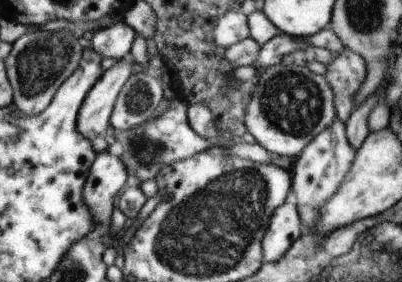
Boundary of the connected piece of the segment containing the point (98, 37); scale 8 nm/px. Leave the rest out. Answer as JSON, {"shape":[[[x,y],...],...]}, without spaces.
{"shape":[[[123,20],[94,32],[91,42],[100,56],[117,61],[130,53],[134,38],[135,30]]]}

